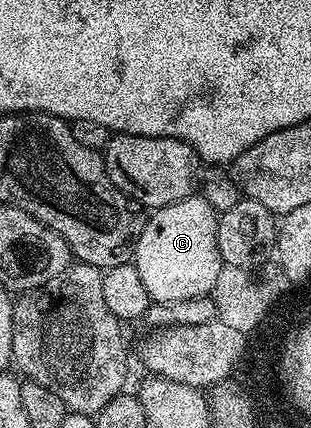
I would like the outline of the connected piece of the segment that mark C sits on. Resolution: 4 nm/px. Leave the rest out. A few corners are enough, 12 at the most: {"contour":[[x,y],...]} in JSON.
{"contour":[[201,195],[154,209],[135,264],[157,303],[208,297],[219,213]]}

